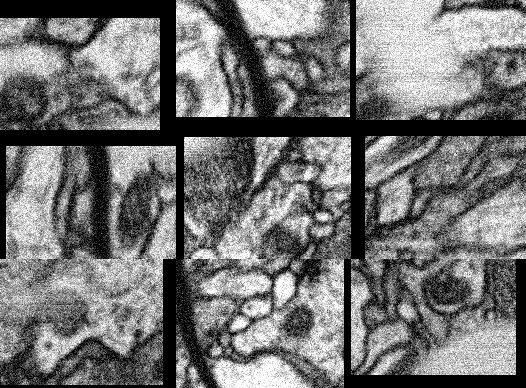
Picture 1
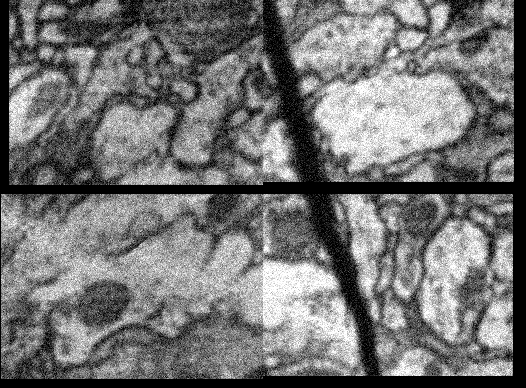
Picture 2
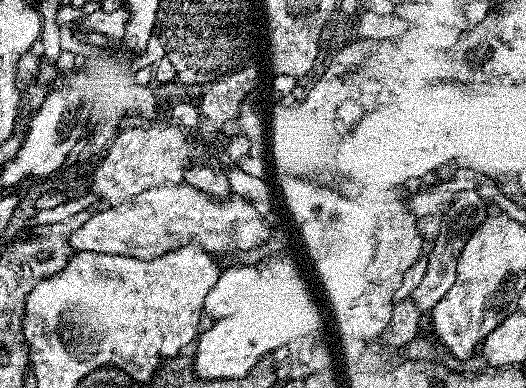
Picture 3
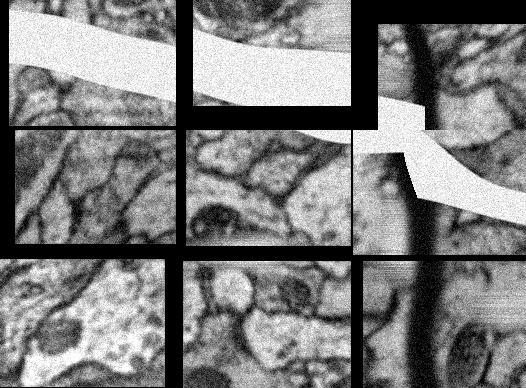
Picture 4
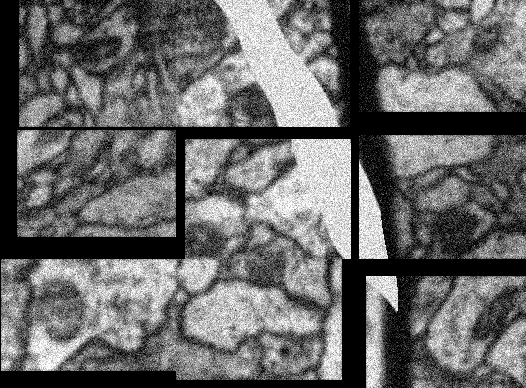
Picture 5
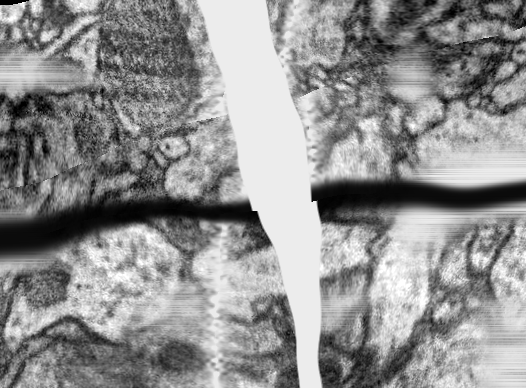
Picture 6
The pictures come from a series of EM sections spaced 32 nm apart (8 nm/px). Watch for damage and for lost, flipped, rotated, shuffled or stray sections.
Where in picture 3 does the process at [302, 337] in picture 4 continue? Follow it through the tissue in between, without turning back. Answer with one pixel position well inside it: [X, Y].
[233, 348]

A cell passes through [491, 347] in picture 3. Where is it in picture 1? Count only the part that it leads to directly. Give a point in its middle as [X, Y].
[164, 249]

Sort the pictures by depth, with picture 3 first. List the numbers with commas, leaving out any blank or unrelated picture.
3, 2, 5, 1, 6, 4

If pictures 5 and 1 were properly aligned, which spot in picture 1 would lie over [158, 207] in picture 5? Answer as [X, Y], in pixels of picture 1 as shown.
[521, 231]

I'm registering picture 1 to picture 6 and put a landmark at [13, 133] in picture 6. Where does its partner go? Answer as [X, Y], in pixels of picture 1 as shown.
[410, 347]

